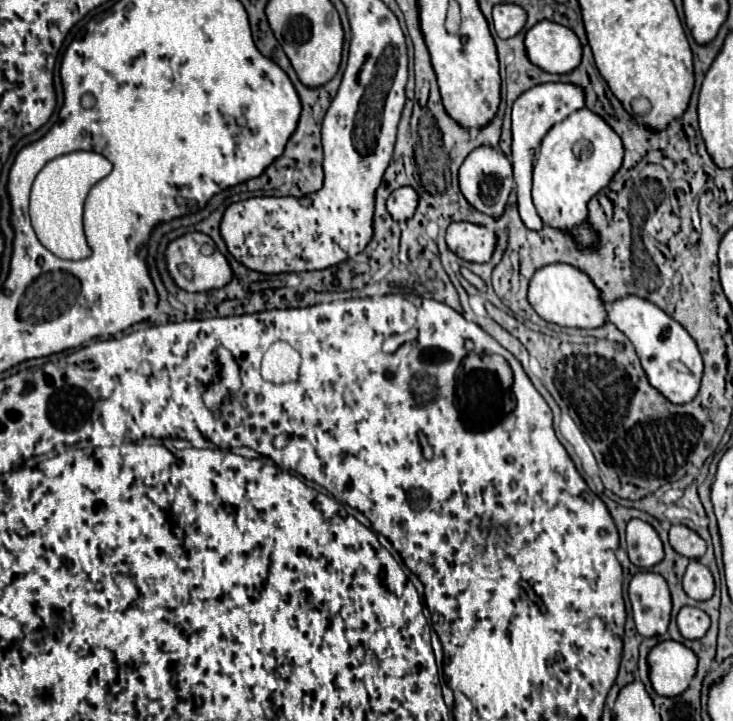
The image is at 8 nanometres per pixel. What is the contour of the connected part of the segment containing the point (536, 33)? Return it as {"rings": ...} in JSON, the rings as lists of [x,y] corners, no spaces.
{"rings":[[[554,21],[536,23],[524,39],[530,63],[548,73],[570,73],[582,59],[574,31]]]}

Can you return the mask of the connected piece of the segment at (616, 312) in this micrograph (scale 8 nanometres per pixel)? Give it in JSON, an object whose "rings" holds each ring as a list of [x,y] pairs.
{"rings":[[[626,295],[612,301],[606,309],[606,319],[632,341],[652,387],[656,387],[672,403],[688,403],[694,399],[702,377],[702,357],[694,339],[678,321],[666,315],[658,305],[638,295]]]}

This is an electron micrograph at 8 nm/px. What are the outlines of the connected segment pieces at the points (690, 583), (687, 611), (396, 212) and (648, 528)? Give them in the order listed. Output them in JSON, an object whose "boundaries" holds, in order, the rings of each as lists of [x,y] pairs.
{"boundaries":[[[[690,561],[684,573],[684,591],[696,601],[706,601],[714,595],[714,577],[700,561]]],[[[682,607],[676,621],[684,639],[702,639],[710,629],[708,615],[698,607]]],[[[400,187],[390,193],[388,197],[388,213],[394,217],[394,221],[406,221],[414,215],[418,205],[418,193],[412,187]]],[[[632,519],[626,527],[628,557],[640,569],[650,569],[664,559],[664,545],[652,525]]]]}

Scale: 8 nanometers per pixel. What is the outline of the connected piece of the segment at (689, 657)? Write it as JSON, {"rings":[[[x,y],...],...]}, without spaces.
{"rings":[[[668,639],[650,651],[648,665],[654,691],[664,697],[676,697],[690,687],[696,675],[698,657],[686,645]]]}

